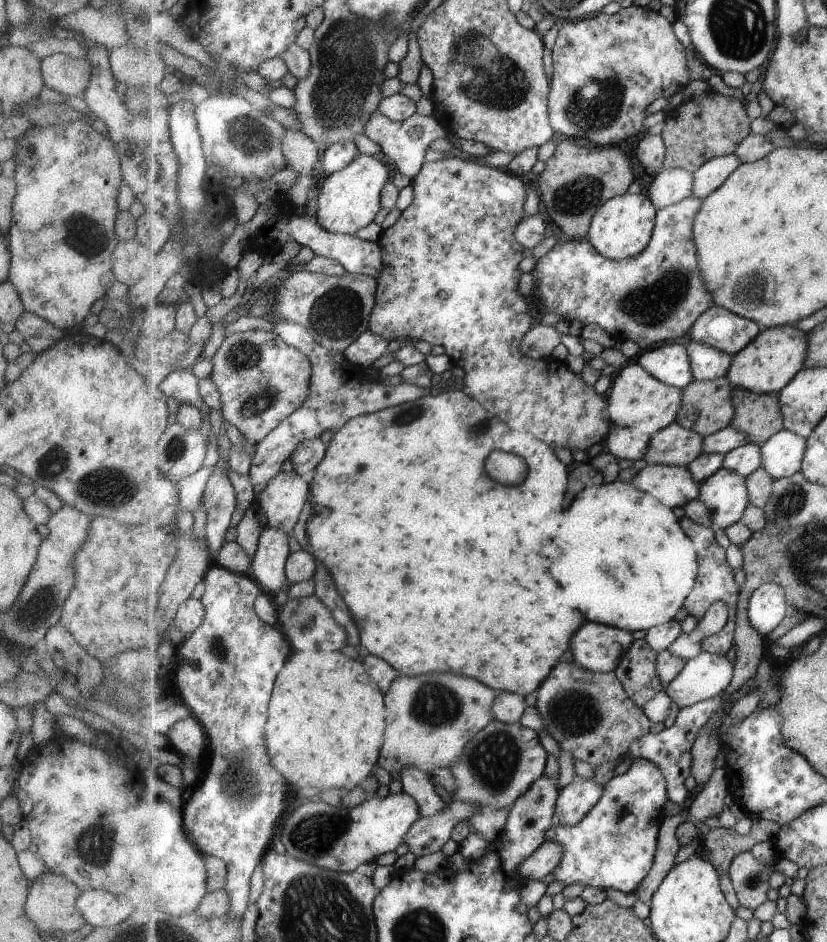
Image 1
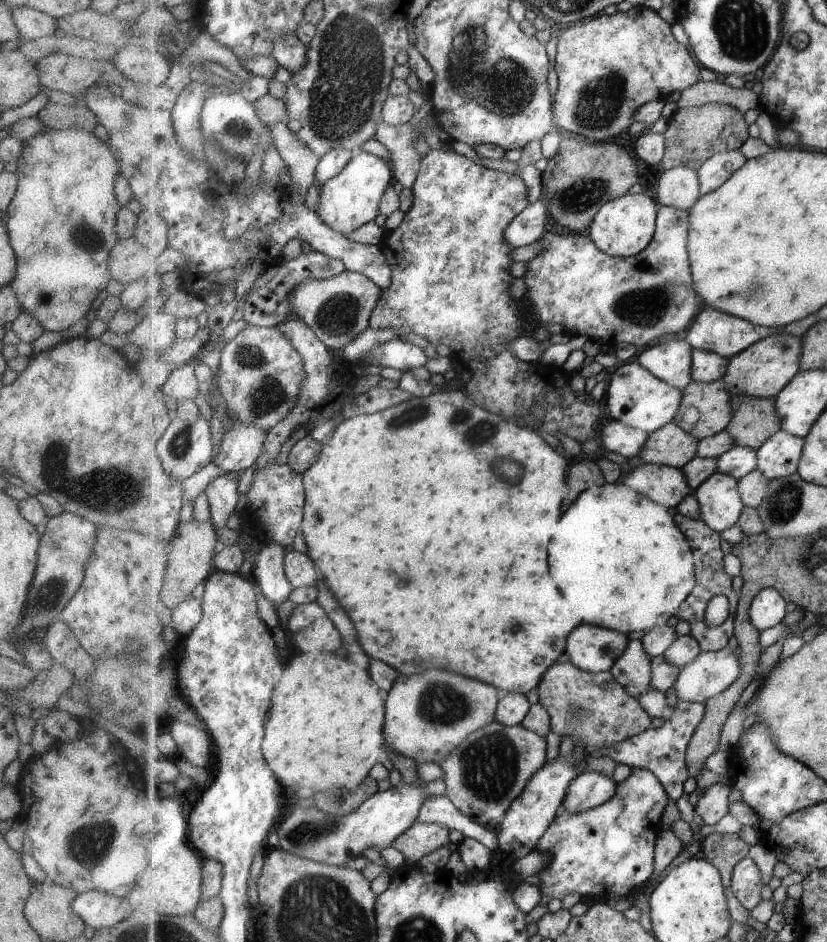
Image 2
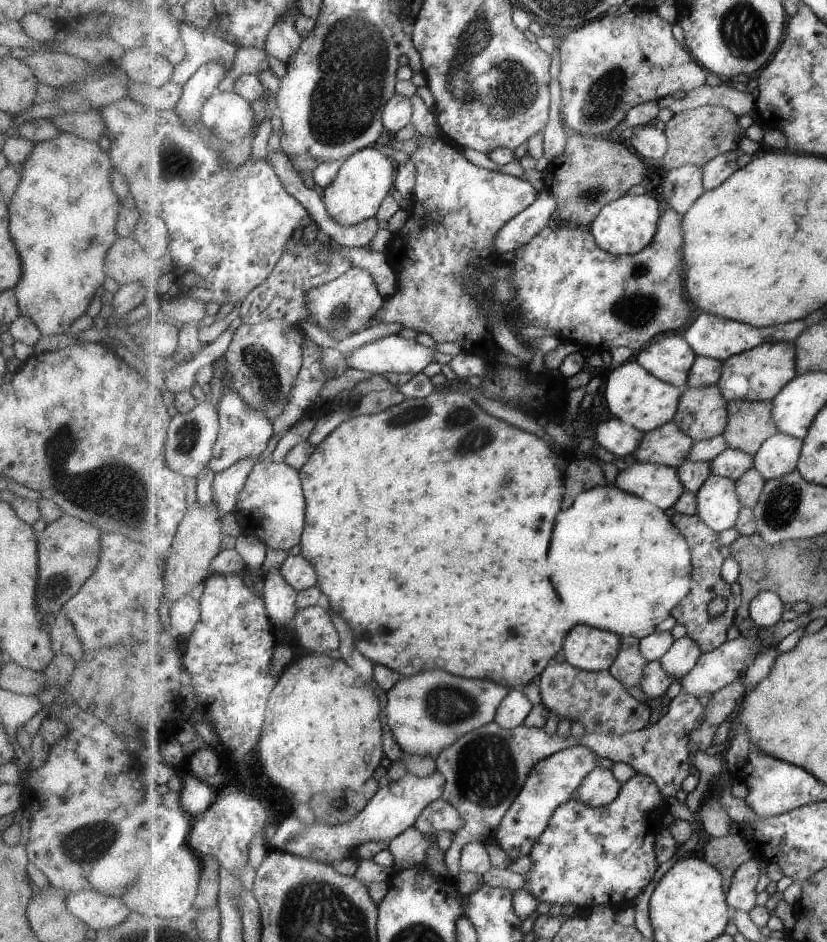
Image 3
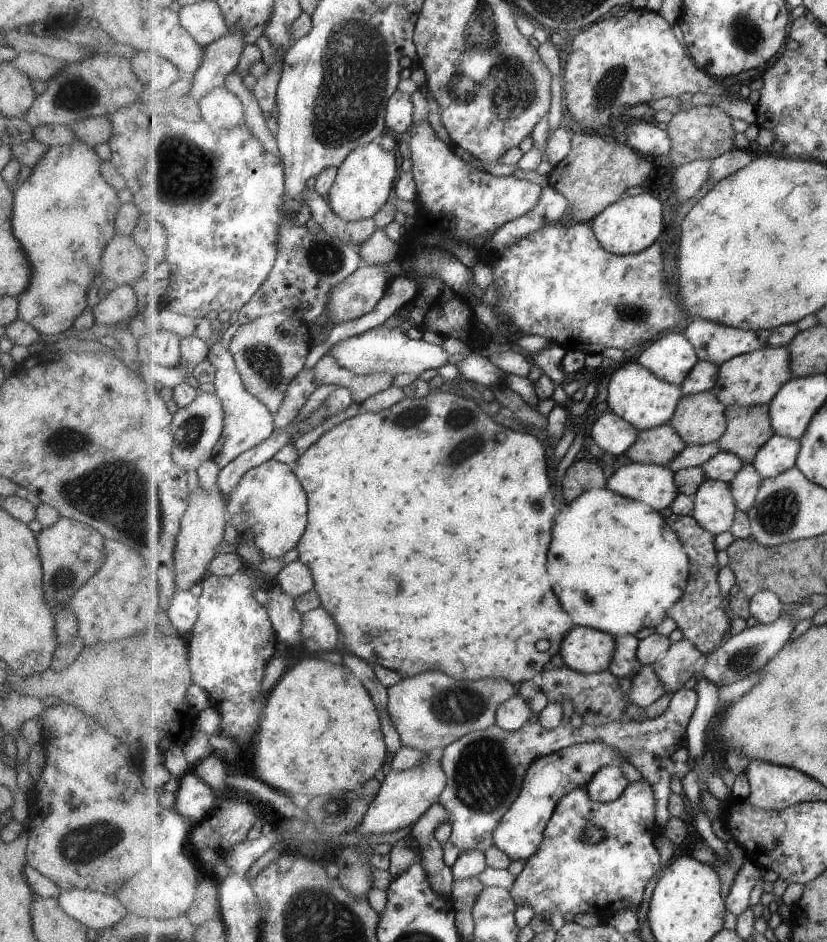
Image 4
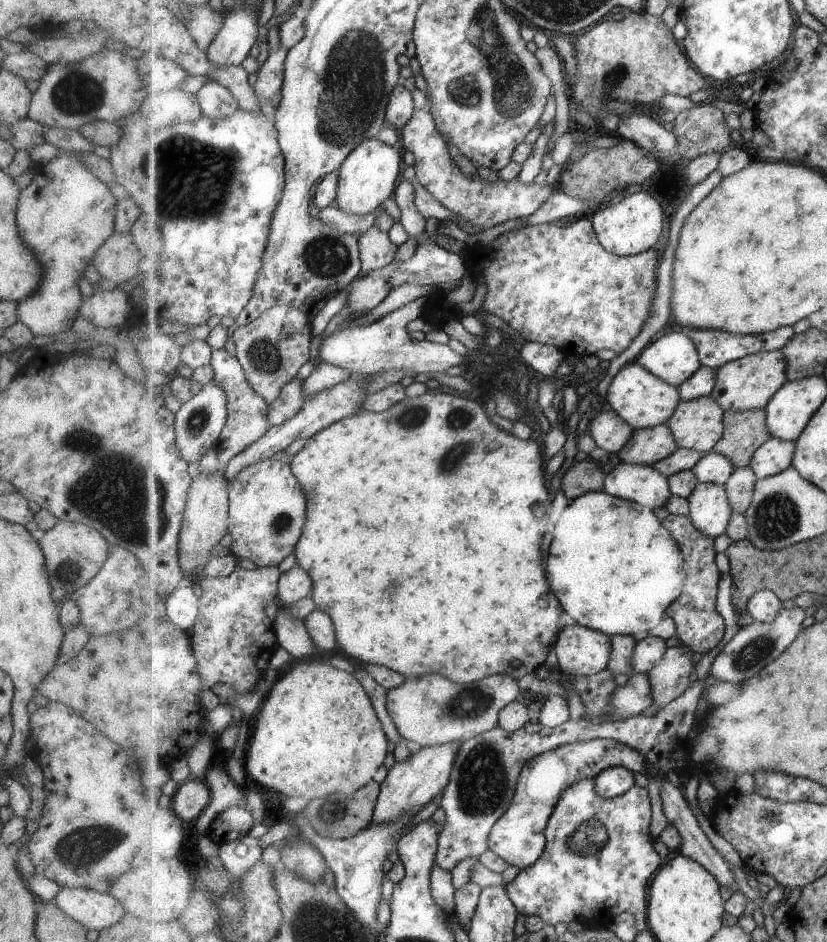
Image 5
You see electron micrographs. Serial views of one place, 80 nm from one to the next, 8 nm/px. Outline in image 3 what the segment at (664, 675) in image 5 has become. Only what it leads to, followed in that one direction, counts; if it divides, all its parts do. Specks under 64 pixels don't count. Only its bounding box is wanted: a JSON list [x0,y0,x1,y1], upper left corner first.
[660,634,702,682]

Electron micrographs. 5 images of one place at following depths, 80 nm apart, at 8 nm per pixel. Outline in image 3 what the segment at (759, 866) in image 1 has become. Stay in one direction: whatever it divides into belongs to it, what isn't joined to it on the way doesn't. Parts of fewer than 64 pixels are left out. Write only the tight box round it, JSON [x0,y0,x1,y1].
[727,857,761,912]

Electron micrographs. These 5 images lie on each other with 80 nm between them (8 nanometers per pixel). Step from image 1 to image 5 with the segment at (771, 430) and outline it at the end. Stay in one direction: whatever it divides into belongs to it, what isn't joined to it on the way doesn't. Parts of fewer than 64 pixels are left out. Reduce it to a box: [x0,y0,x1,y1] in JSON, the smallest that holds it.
[714,409,772,468]

